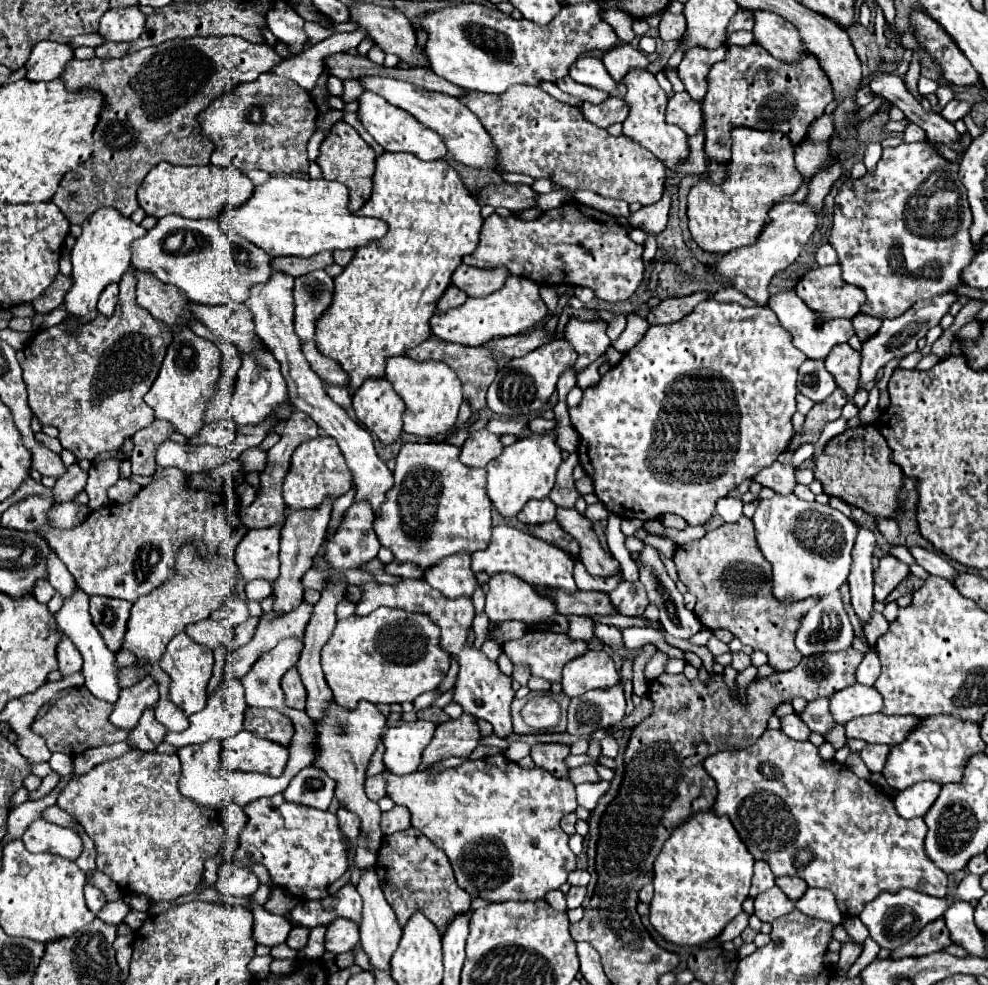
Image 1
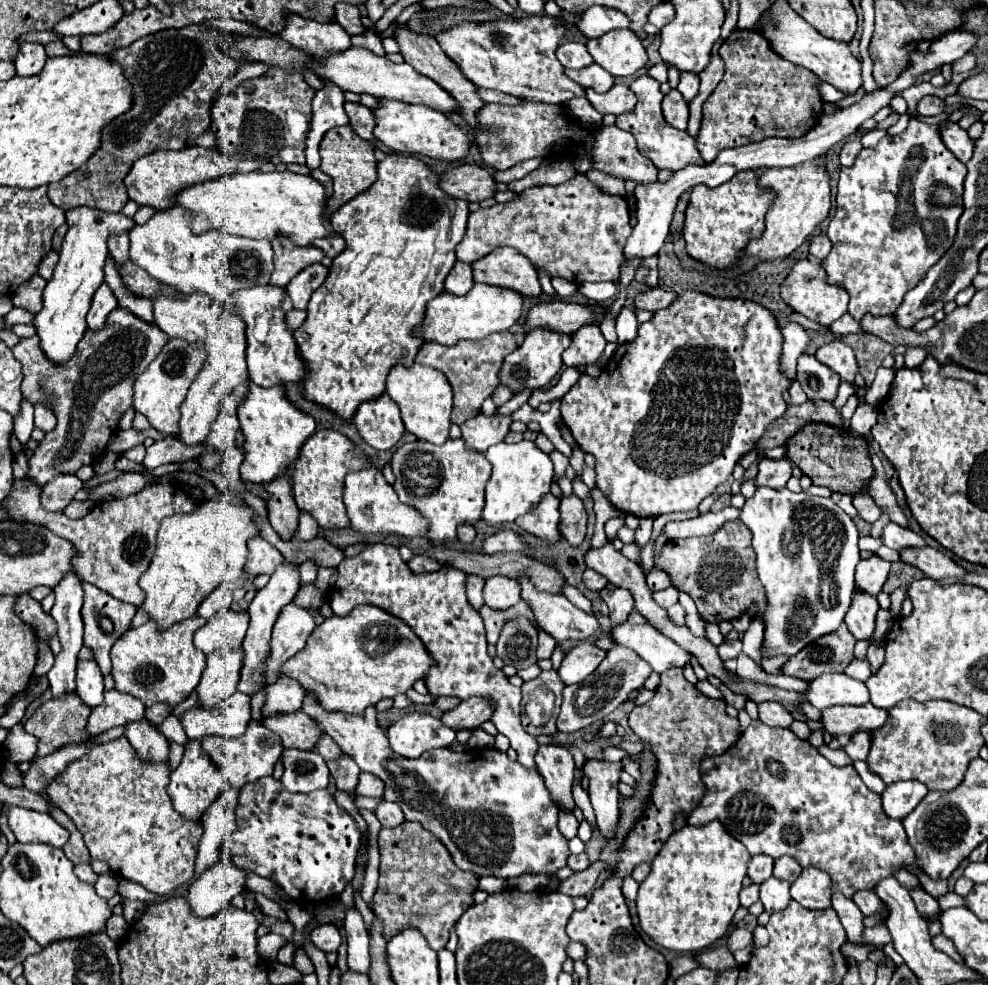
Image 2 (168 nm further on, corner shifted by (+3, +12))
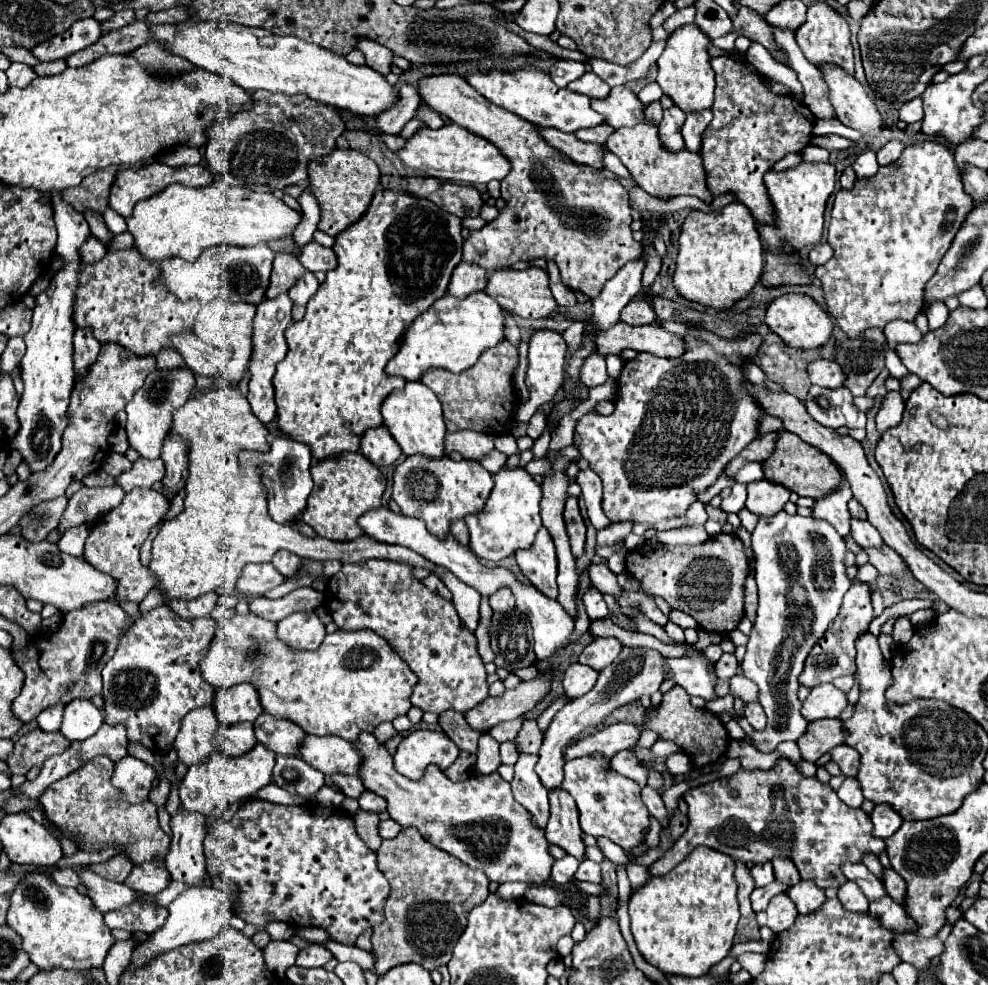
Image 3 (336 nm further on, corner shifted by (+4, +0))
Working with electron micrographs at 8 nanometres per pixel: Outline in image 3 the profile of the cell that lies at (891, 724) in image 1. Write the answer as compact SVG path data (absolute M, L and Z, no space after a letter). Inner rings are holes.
M815 720L809 722L807 732L797 740L803 760L817 762L825 752L843 744L841 720Z

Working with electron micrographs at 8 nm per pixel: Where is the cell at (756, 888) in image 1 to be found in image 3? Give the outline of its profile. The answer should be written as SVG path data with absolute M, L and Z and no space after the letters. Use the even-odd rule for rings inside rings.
M763 862L763 864L755 864L751 868L751 876L755 878L755 884L757 886L767 886L775 880L775 874L773 874L773 866L771 862Z

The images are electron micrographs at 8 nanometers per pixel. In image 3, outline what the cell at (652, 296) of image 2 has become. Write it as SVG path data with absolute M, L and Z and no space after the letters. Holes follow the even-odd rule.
M633 300L625 306L625 310L621 310L619 320L629 326L645 326L655 322L655 312L645 300Z

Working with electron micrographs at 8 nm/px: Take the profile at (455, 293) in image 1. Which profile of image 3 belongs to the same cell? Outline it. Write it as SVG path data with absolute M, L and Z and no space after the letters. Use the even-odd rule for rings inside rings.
M459 262L453 270L451 282L449 282L449 294L457 296L457 298L465 298L471 292L477 290L485 290L489 280L489 272L483 270L477 264L469 264L469 262Z

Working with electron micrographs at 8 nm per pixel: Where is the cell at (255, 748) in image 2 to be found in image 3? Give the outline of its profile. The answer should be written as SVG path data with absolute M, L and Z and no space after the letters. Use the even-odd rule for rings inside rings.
M255 746L249 754L241 758L225 758L221 752L213 752L209 756L209 762L201 766L191 766L179 786L179 798L181 806L189 812L199 812L207 820L219 818L231 804L245 800L247 796L255 794L259 788L267 786L271 782L271 770L273 770L275 754L271 750L265 750L265 746Z

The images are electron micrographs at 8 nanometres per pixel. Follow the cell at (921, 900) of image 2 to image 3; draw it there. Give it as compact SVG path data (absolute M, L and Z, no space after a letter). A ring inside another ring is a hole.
M885 868L885 872L883 872L883 886L885 886L887 894L895 902L901 902L903 904L903 898L905 898L905 880L901 876L897 876L895 870Z

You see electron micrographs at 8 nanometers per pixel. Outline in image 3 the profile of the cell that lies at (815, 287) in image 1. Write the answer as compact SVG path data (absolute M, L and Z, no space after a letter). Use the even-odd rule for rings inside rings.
M785 294L771 302L765 312L765 324L785 342L785 346L795 350L811 350L823 346L829 340L833 328L829 314L823 312L823 308L805 294Z

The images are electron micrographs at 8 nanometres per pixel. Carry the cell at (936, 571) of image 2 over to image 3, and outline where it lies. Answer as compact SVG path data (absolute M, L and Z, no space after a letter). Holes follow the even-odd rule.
M889 546L863 550L869 554L869 564L873 564L879 574L897 574L897 570L905 570L905 562L901 562L901 558L897 558L897 552L889 550Z

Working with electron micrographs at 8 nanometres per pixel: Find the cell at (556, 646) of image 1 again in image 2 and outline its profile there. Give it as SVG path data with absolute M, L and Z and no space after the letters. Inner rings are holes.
M540 630L540 632L538 632L538 650L536 650L536 656L538 656L538 660L550 658L550 656L552 656L552 650L554 650L554 646L556 646L556 640L554 640L554 638L552 638L548 632Z

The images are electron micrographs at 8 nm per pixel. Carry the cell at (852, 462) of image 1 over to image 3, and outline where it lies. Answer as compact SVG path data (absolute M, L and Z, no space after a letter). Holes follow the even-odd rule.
M781 430L777 434L773 454L767 460L763 460L763 472L765 480L781 484L793 490L797 496L811 496L811 498L821 498L829 494L841 482L841 472L827 454L809 446L807 442L797 438L797 434L789 434L787 430Z

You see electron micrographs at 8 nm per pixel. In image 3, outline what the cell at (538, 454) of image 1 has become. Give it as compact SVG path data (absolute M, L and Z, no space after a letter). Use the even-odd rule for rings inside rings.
M501 468L493 478L495 488L491 490L491 496L483 512L465 518L469 528L469 550L487 562L499 562L515 554L517 550L529 548L535 540L537 530L541 528L541 516L539 516L541 486L523 468L515 470Z

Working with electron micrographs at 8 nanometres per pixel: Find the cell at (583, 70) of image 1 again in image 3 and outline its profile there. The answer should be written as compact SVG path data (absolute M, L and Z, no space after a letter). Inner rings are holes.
M557 60L557 62L551 66L549 76L551 76L551 80L553 80L557 86L565 88L569 82L581 78L583 72L585 72L585 66L583 66L581 62L575 62L575 60Z

